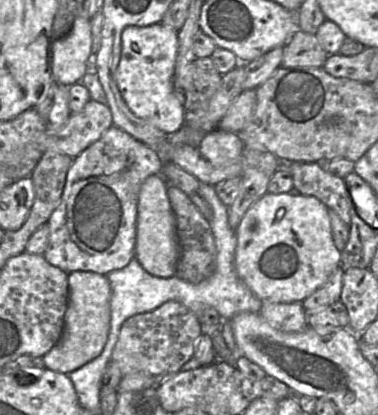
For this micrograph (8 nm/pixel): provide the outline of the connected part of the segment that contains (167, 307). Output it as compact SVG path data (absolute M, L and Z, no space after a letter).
M168 300L152 311L124 321L110 361L117 365L123 377L137 372L152 375L157 387L193 357L201 334L198 316L182 303Z

